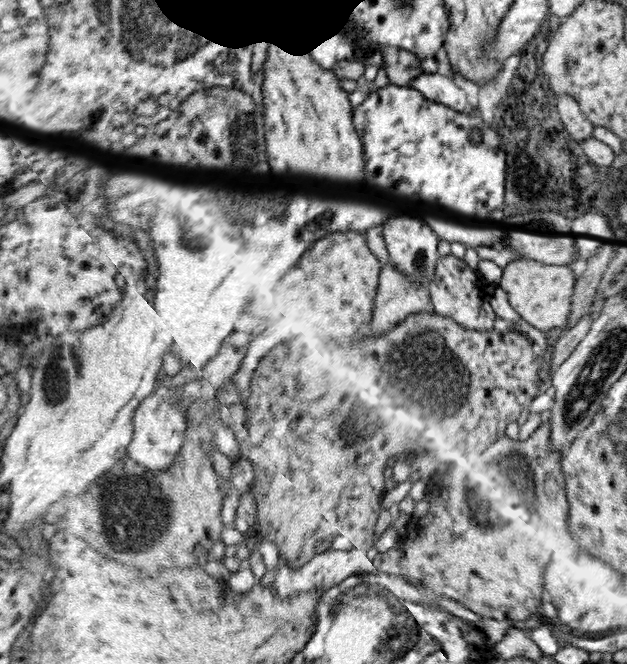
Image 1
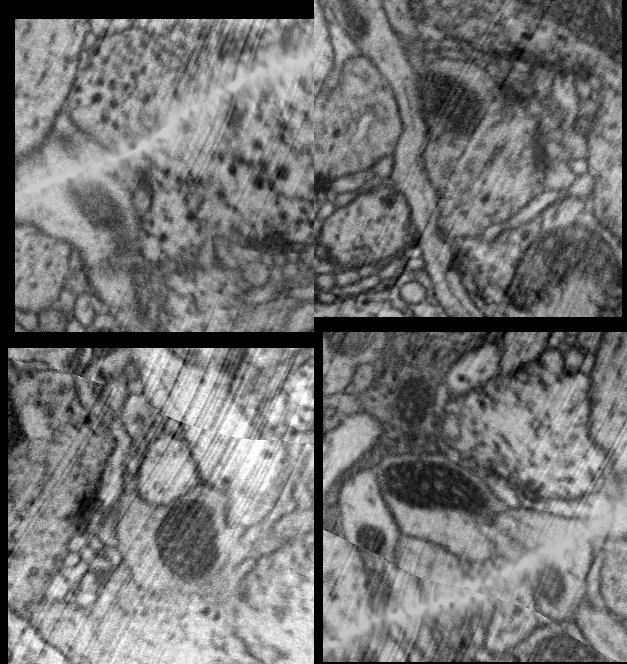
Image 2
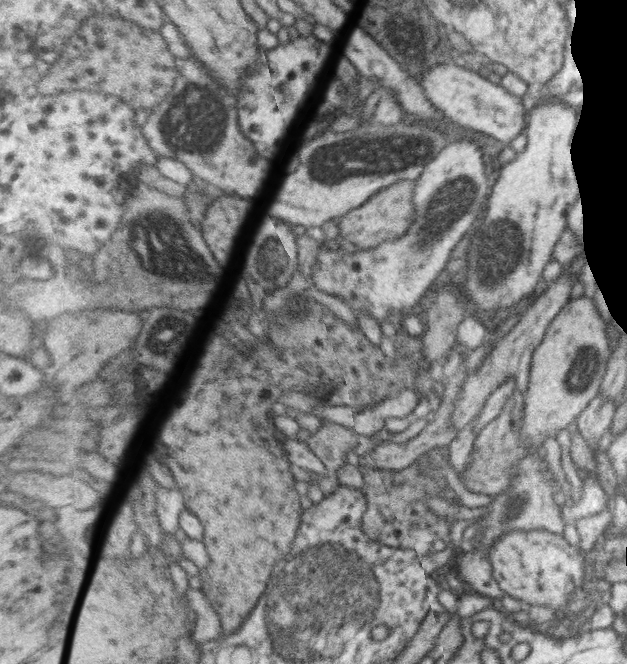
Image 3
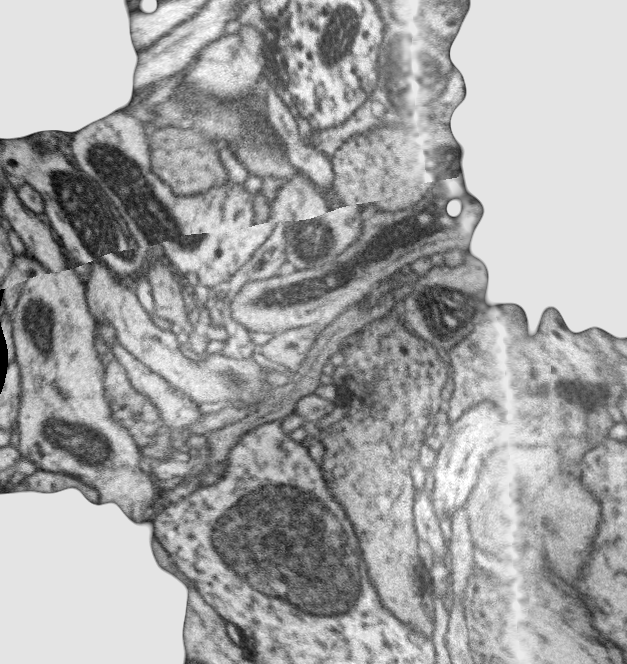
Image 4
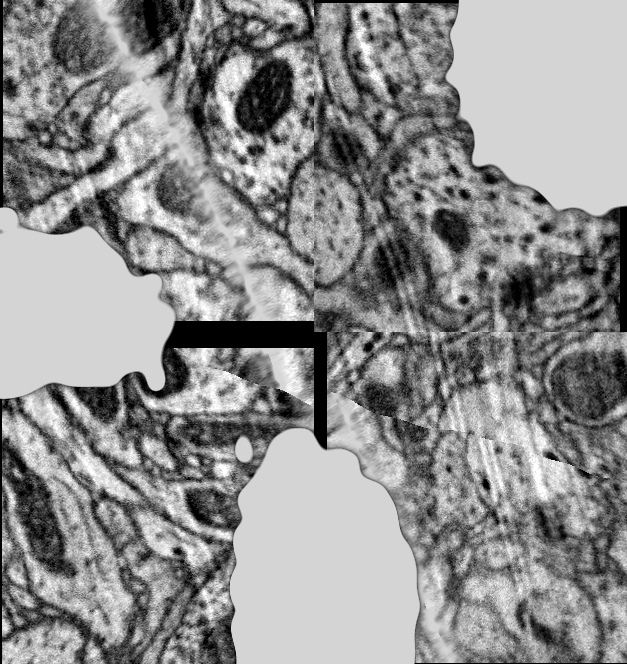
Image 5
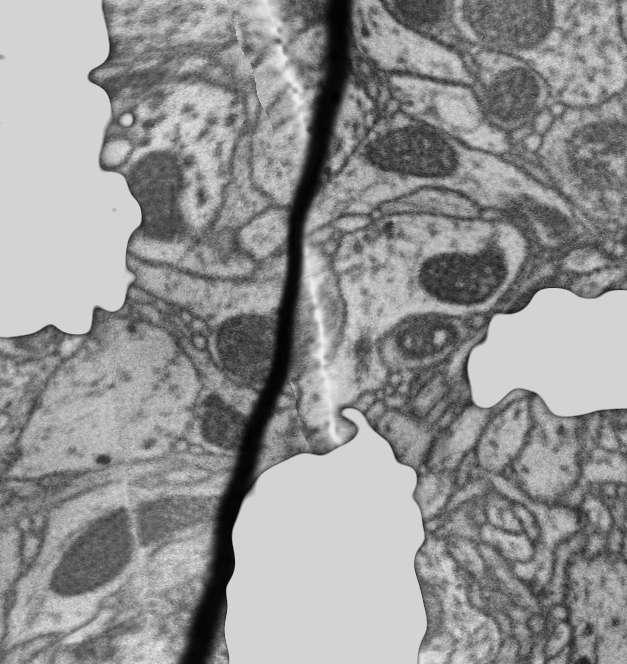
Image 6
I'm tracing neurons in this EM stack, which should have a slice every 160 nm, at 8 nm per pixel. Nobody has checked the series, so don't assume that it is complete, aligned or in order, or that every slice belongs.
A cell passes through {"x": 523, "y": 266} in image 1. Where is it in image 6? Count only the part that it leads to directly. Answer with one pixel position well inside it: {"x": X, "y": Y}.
{"x": 448, "y": 203}

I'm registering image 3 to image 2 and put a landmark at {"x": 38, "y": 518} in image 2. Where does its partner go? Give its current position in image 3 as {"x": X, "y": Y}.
{"x": 227, "y": 469}

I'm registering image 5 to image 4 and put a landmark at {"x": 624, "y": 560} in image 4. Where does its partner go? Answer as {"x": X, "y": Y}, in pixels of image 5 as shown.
{"x": 611, "y": 650}

